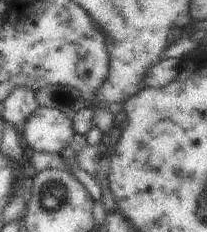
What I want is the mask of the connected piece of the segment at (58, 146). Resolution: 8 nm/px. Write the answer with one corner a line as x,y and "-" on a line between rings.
41,107
29,119
22,134
37,153
63,153
75,139
76,123
61,109

